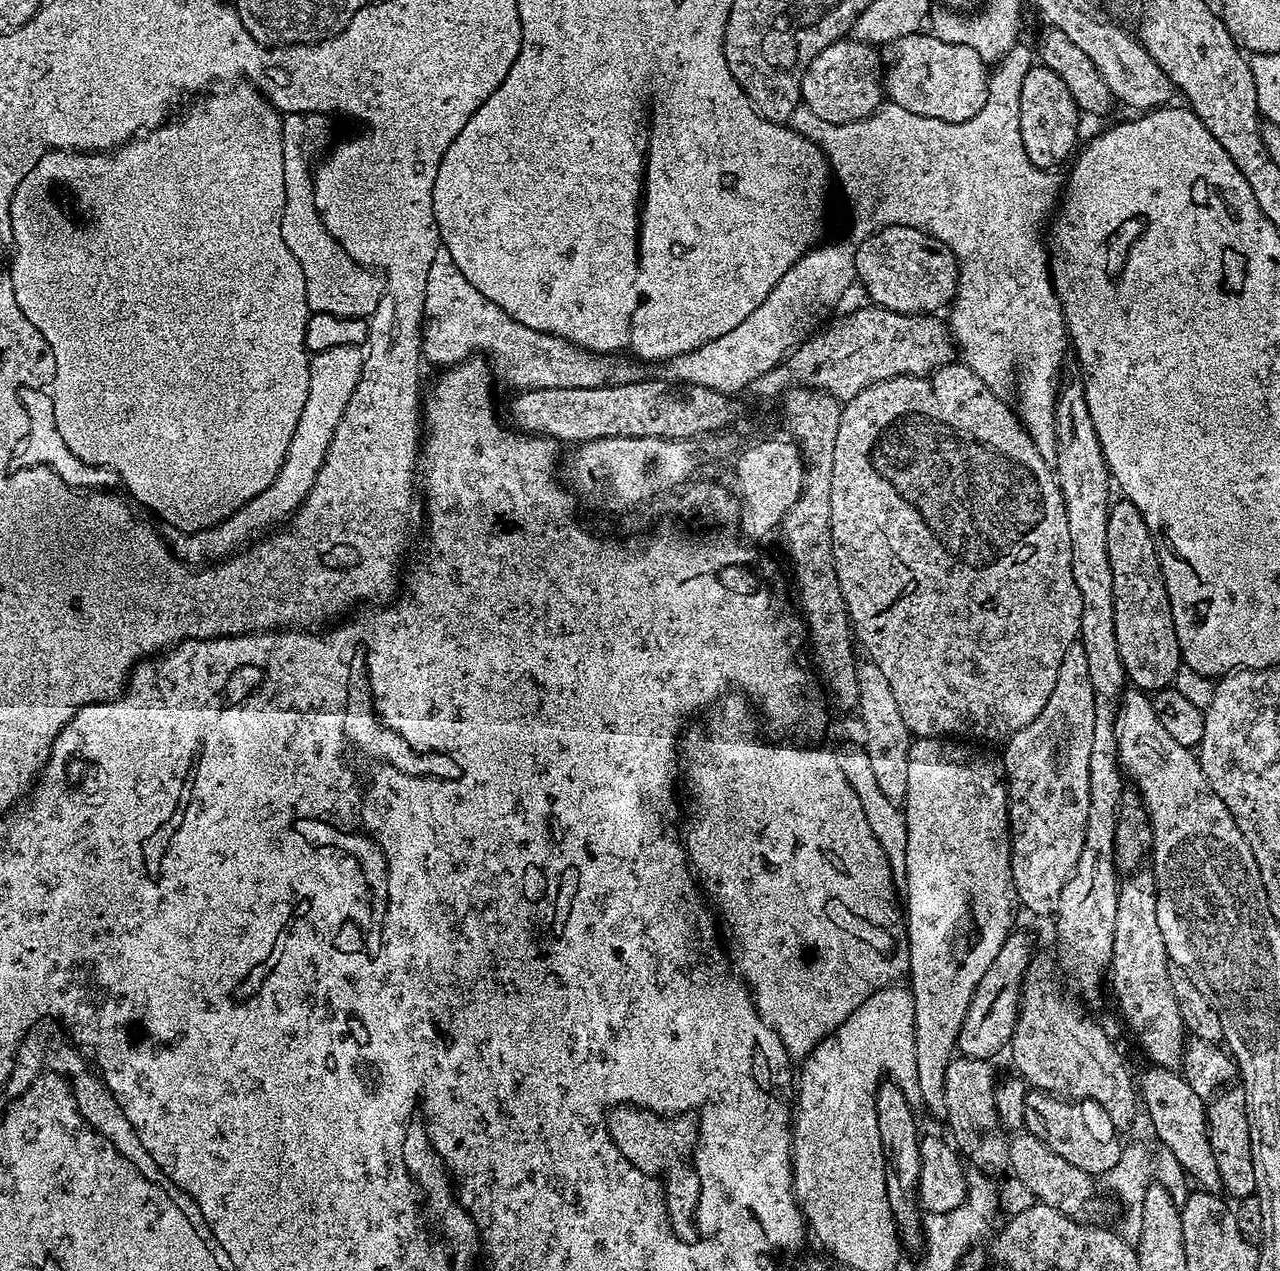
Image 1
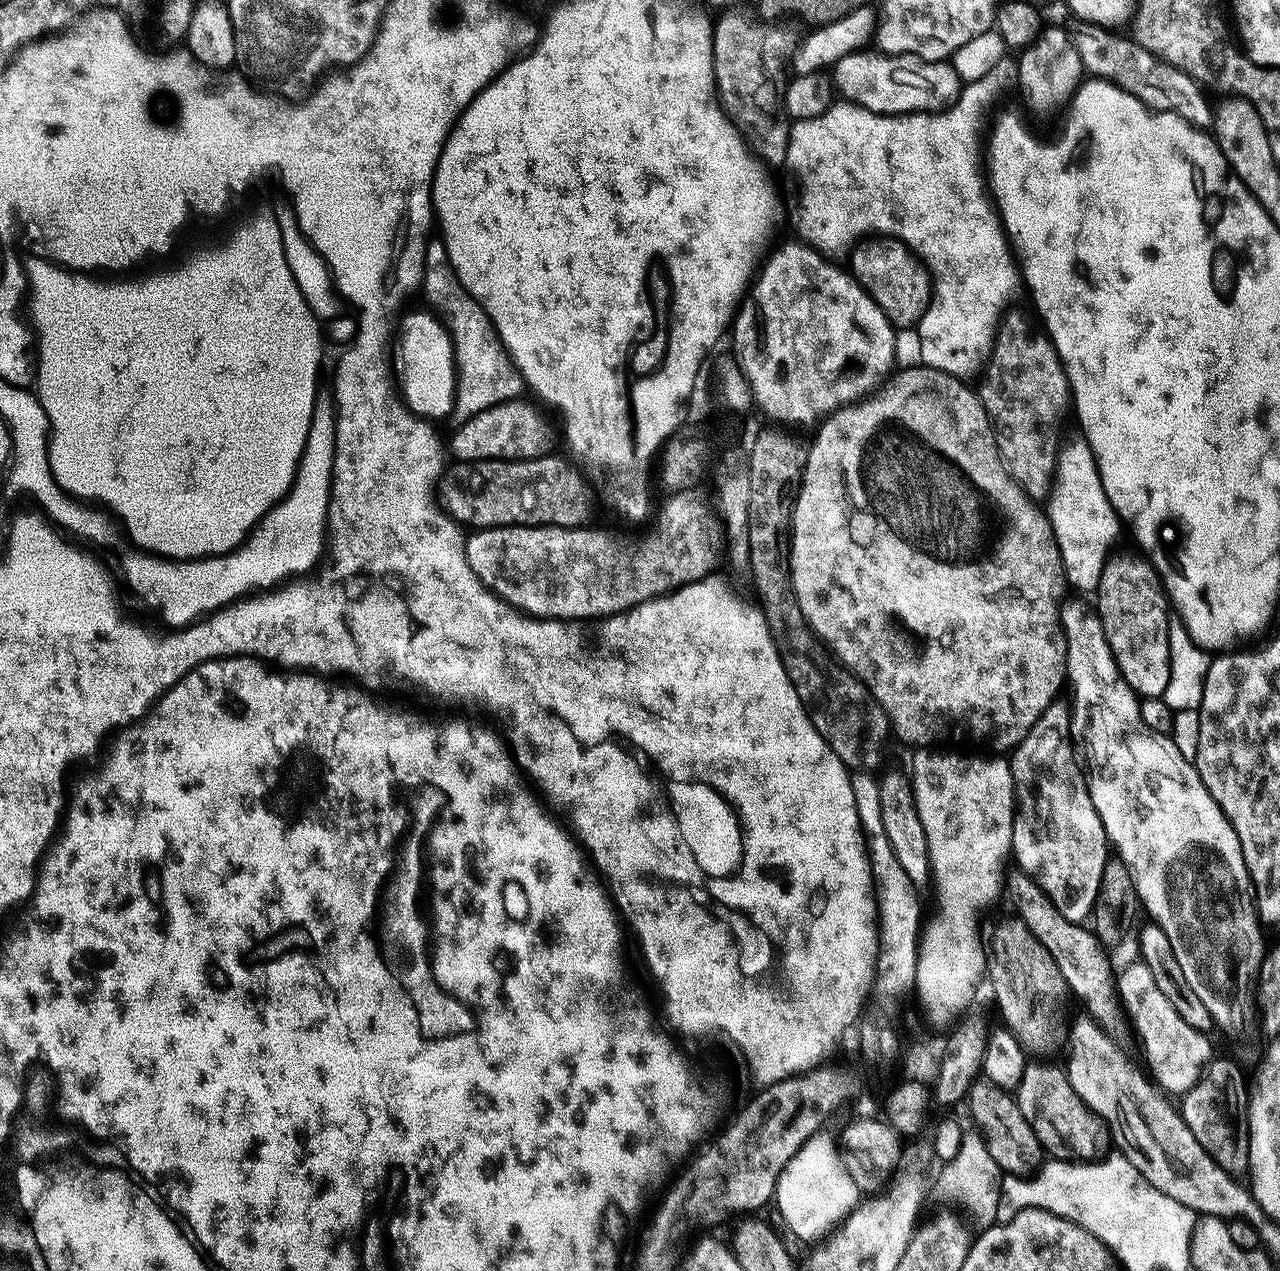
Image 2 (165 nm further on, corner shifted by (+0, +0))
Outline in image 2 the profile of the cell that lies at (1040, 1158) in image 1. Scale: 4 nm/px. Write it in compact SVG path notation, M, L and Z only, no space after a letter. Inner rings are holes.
M980 1078L968 1092L967 1104L969 1110L972 1111L972 1124L987 1144L991 1163L996 1163L1001 1168L1001 1173L1021 1178L1031 1177L1040 1168L1046 1153L1041 1148L1030 1122L1026 1122L1015 1095L985 1078Z

